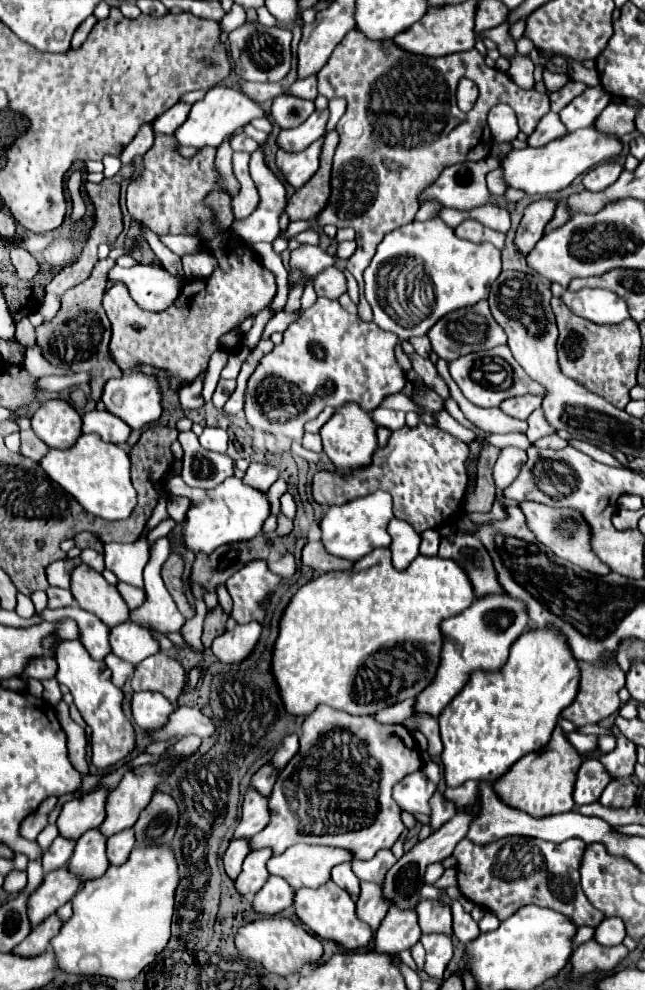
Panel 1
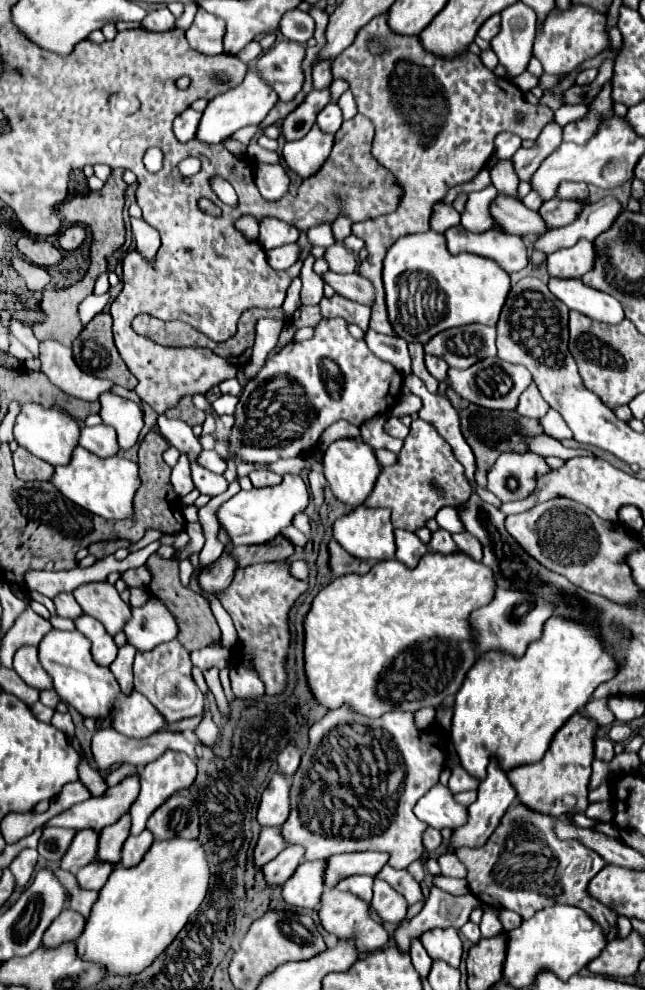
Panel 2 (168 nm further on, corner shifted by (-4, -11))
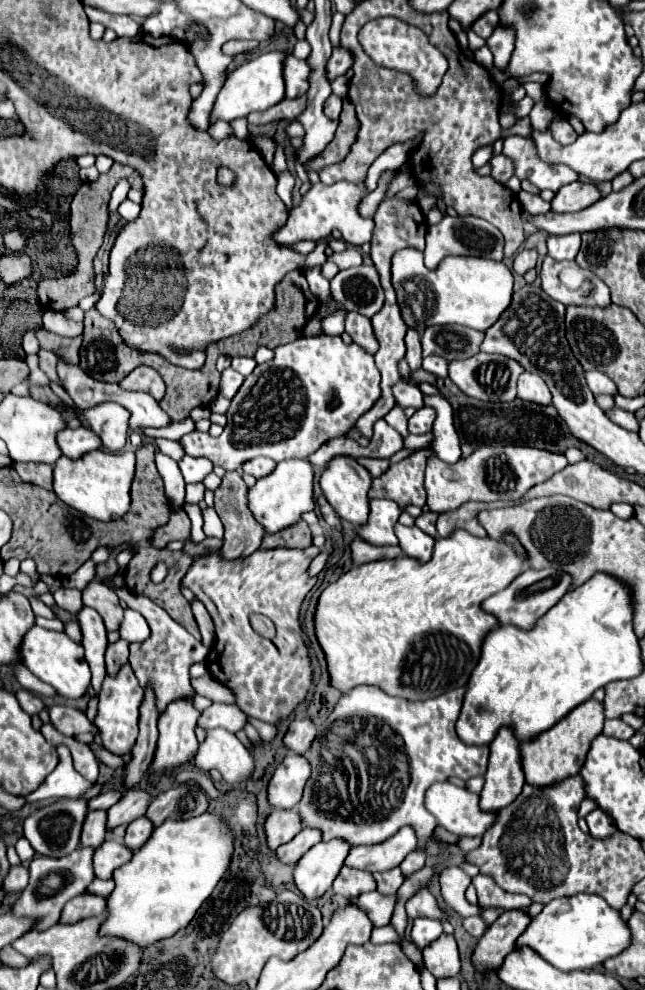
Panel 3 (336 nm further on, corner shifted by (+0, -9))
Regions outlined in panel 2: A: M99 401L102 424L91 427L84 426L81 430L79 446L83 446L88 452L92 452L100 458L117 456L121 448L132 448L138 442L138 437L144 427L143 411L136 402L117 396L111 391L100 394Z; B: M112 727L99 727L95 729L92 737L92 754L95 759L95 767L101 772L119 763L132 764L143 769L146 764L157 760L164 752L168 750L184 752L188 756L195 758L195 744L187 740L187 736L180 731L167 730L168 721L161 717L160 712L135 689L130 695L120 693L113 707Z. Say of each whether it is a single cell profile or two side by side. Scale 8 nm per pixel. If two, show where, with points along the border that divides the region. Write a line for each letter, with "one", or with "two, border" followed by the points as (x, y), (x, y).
A: two, border (102, 423), (108, 425), (115, 432), (116, 443), (120, 448)
B: two, border (112, 727), (133, 738), (145, 737), (152, 732), (166, 729)

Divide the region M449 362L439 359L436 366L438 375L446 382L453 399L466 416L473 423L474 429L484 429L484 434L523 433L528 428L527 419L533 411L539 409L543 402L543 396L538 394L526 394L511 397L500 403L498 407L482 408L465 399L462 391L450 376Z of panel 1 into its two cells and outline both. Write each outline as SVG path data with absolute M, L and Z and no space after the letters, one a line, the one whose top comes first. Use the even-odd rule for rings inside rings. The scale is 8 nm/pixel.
M439 359L435 366L438 370L438 375L446 382L450 398L458 404L466 419L473 423L474 429L480 431L477 428L480 427L480 429L486 431L484 433L486 435L493 433L508 434L509 432L526 434L528 428L527 420L515 419L515 417L511 417L504 410L500 409L499 406L482 408L465 399L462 391L460 391L458 385L456 385L452 376L450 376L448 365L449 362Z
M526 394L511 397L500 403L500 409L515 419L527 420L533 411L539 409L543 402L543 396L538 394Z

